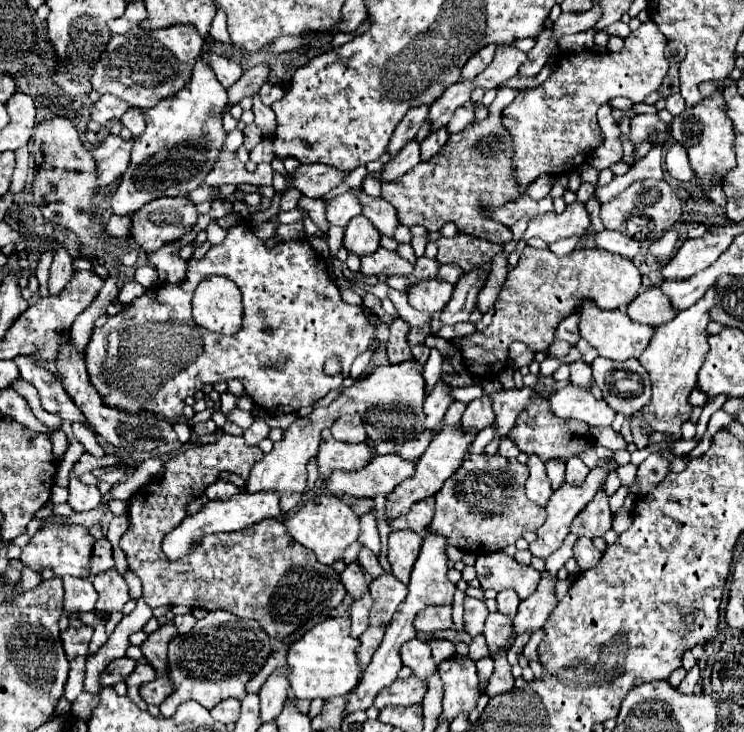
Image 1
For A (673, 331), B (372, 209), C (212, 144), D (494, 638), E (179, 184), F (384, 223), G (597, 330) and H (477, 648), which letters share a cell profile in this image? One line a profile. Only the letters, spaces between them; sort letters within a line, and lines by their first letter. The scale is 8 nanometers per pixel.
A
B F
C E
D
G
H

